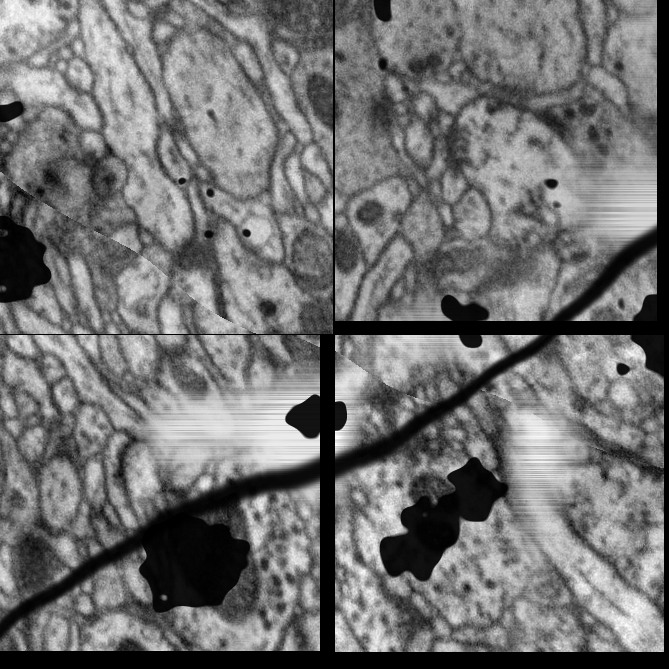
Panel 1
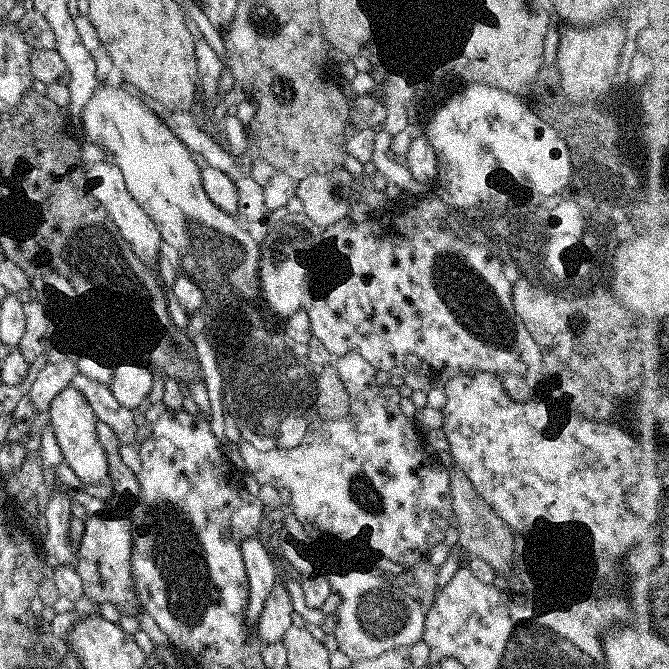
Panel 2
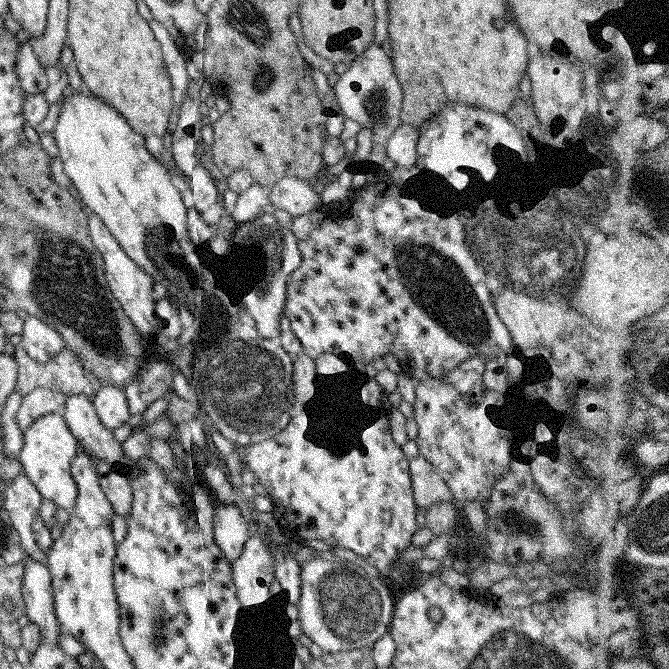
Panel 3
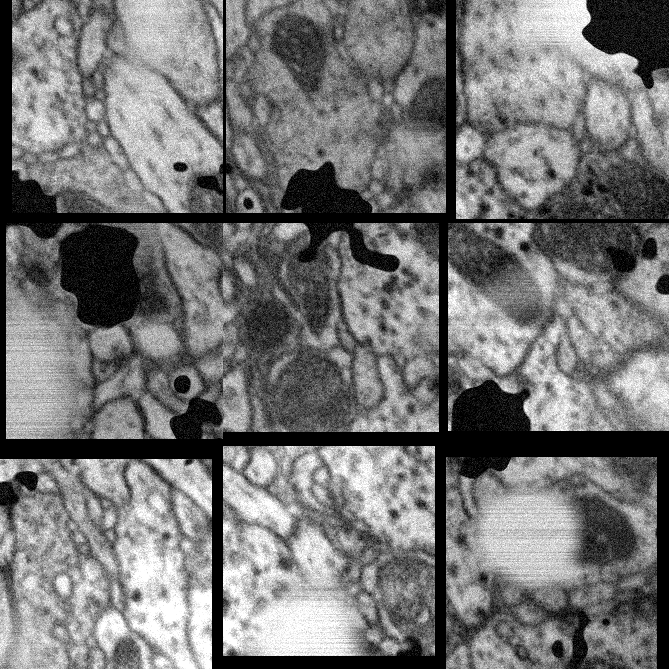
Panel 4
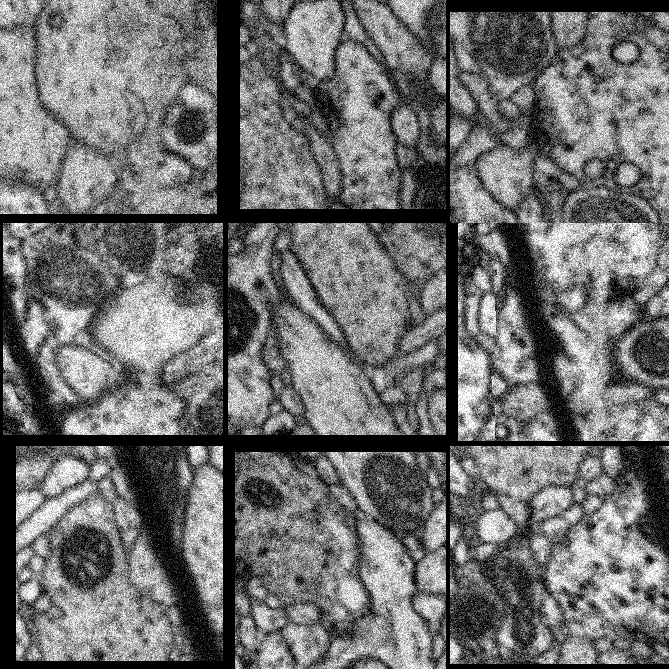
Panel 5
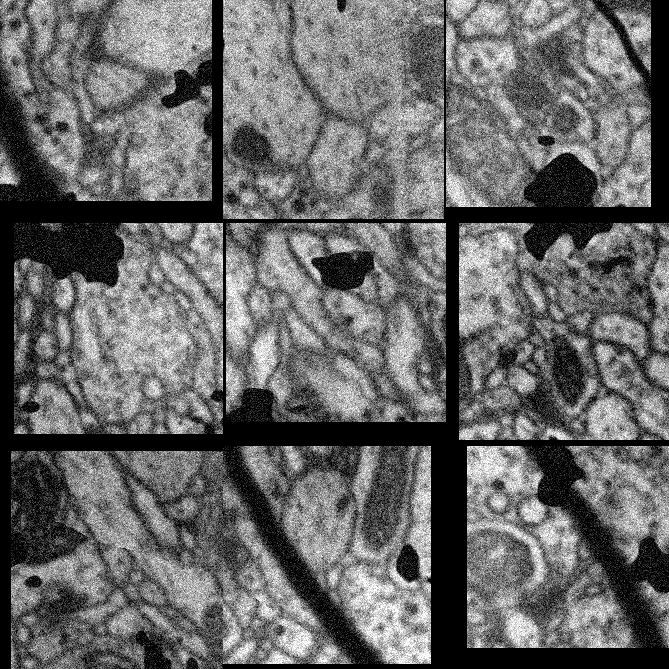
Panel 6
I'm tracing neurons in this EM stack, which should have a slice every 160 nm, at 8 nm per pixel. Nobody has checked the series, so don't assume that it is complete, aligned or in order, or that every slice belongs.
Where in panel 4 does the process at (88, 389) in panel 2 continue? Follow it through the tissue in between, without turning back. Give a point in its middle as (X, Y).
(194, 522)

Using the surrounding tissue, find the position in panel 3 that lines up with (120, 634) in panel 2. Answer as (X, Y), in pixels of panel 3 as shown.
(84, 666)

